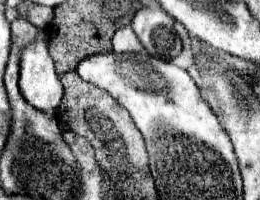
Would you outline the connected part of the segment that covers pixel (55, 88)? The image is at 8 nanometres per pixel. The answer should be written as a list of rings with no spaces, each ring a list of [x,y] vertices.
[[[38,35],[38,39],[22,51],[20,93],[32,107],[48,115],[54,115],[60,105],[64,91],[48,53],[46,35]]]

